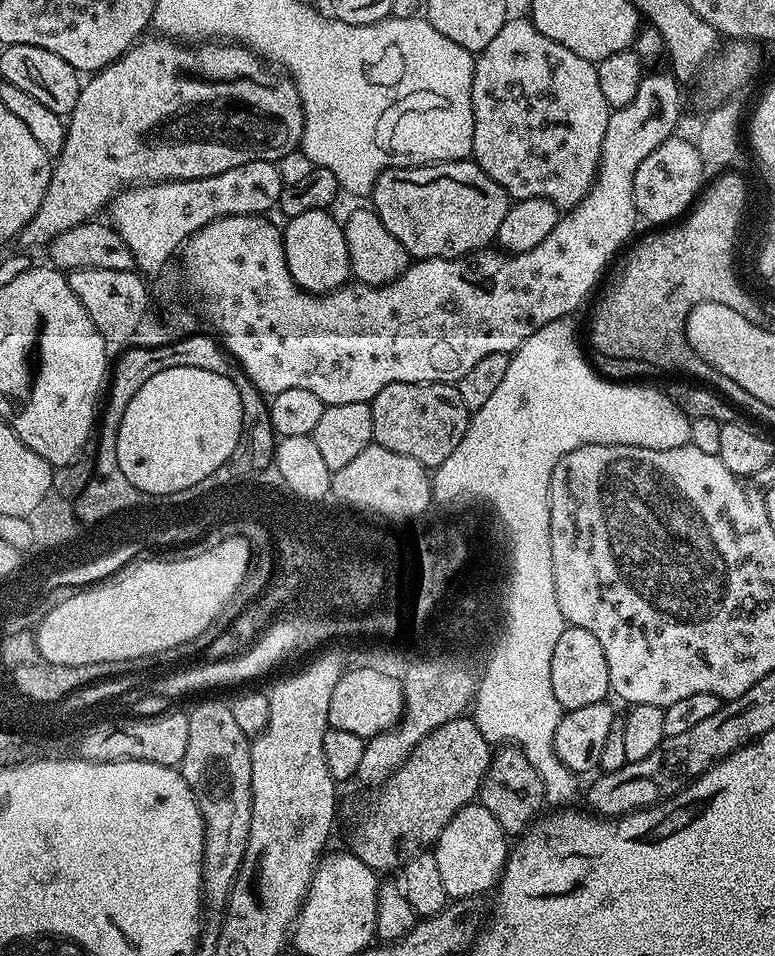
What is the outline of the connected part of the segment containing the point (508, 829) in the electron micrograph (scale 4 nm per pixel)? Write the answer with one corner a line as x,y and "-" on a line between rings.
500,746
493,751
492,761
486,770
486,778
480,787
478,803
494,818
498,818
498,826
509,837
516,838
528,831
534,821
541,815
540,807
545,807
544,780
538,770
530,764
521,748

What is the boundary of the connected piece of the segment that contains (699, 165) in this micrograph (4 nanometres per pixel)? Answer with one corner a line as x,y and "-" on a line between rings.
673,134
658,150
654,150
638,166
634,174
634,202
636,203
637,213
644,216
652,223
652,226
668,226
673,222
679,221
696,203
702,187
705,185
704,162
700,157
699,150
691,139
683,140
680,134

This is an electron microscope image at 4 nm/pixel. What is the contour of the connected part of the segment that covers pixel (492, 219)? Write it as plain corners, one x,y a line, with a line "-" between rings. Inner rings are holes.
445,160
435,164
425,164
419,168
391,168
386,170
372,187
370,197
371,207
382,218
382,226
406,246
409,257
416,260
429,260
430,258
468,258
473,254
487,249
495,241
498,226
502,226
502,218
506,218
510,207
510,198
486,174
476,161

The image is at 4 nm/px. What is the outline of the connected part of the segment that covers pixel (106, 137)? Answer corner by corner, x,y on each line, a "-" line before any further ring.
171,38
148,39
133,44
110,66
83,81
78,102
74,102
72,115
66,120
66,142
55,157
42,206
21,230
19,243
28,248
35,244
47,246
64,230
99,217
96,215
103,208
105,211
130,187
158,184
162,180
201,180
234,170
246,162
275,162
299,149
304,111
291,76
279,71
267,72
255,52
241,51
237,68
228,68
227,50
212,48
208,52
208,68
204,68
203,54
192,53
187,43

